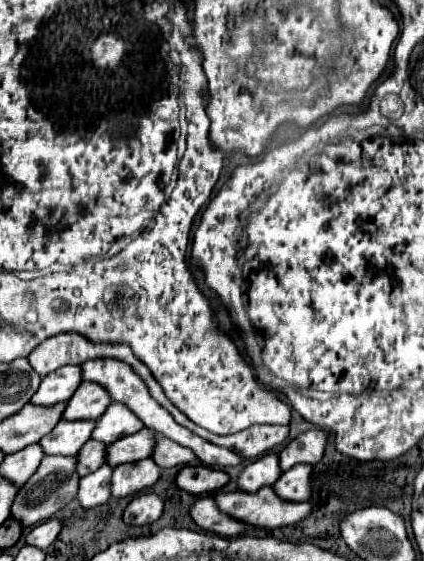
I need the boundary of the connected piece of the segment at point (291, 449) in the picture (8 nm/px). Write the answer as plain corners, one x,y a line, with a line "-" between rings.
311,429
307,433
299,435
281,451
281,455
279,455
281,469
287,471
299,463
311,463
311,465
319,463
325,453
327,439
329,439
329,433
323,429

